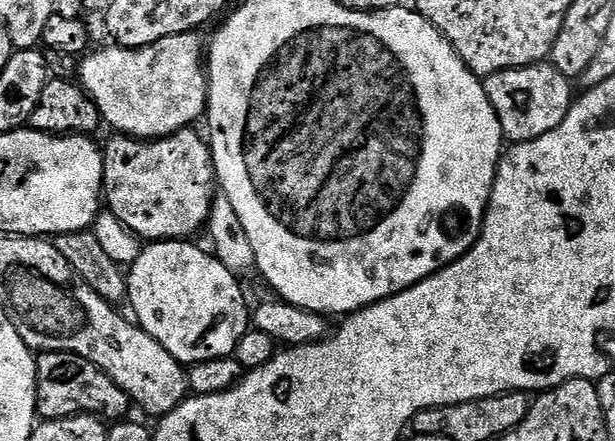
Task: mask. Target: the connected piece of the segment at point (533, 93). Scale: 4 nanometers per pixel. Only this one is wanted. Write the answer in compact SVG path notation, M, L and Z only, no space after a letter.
M550 64L520 66L516 70L503 70L483 79L484 91L500 121L500 127L509 143L533 142L546 132L554 132L566 120L573 104L573 83Z

